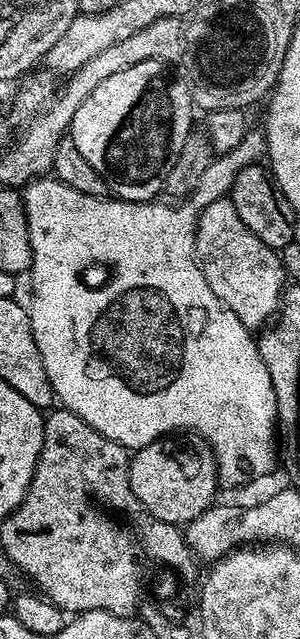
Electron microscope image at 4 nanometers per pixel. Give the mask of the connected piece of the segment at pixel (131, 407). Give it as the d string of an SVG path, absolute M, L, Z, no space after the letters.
M244 130L241 145L216 154L209 169L205 169L205 177L201 177L201 181L197 183L197 189L193 189L193 193L182 201L129 203L118 197L77 193L77 189L54 177L32 179L22 192L23 212L27 215L27 232L31 237L29 278L32 299L29 302L29 314L33 341L37 341L37 349L41 353L41 361L45 365L45 373L49 377L49 385L55 391L56 400L66 410L81 417L81 421L97 429L97 433L128 449L144 447L146 443L170 436L172 432L196 434L211 444L219 466L219 478L224 484L241 482L247 471L251 475L263 475L274 465L275 427L277 431L279 409L269 369L265 369L265 361L261 361L256 336L245 325L241 325L239 318L219 300L217 293L209 289L209 281L205 281L205 273L199 268L199 261L195 257L195 230L199 224L199 214L213 201L230 196L233 181L237 181L243 168L256 166L264 158L266 149L267 137L262 130Z

